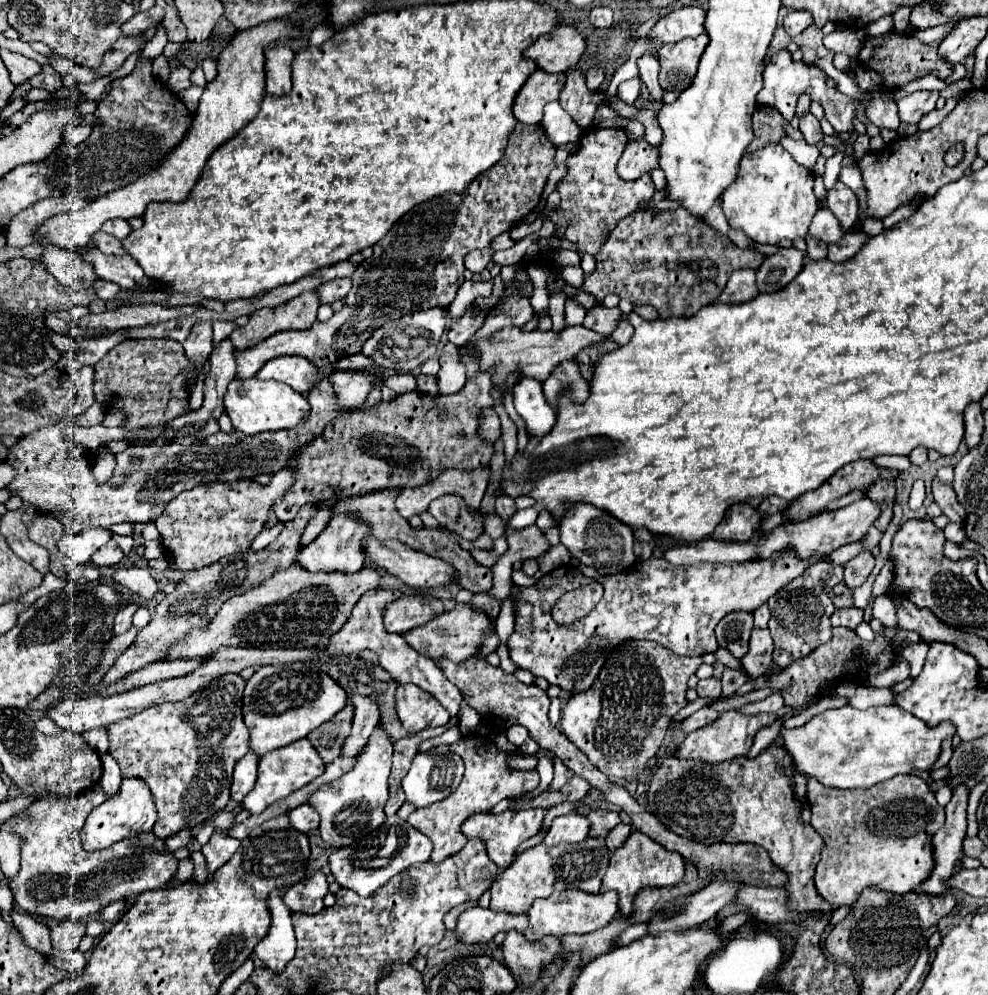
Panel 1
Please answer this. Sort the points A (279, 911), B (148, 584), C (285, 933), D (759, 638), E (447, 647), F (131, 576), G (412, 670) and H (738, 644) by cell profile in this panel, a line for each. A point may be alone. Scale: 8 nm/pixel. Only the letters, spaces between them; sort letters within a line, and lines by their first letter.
A C
B F
D
E
G
H

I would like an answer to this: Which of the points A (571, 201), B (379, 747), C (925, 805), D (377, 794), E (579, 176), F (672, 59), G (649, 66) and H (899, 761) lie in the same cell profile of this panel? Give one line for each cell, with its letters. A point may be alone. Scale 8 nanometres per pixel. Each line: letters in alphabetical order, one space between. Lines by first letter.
A E
B D
C
F
G
H

